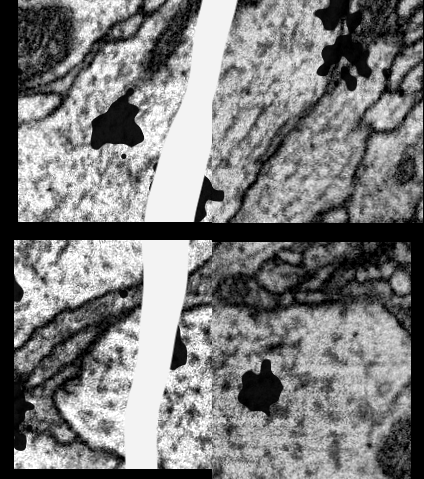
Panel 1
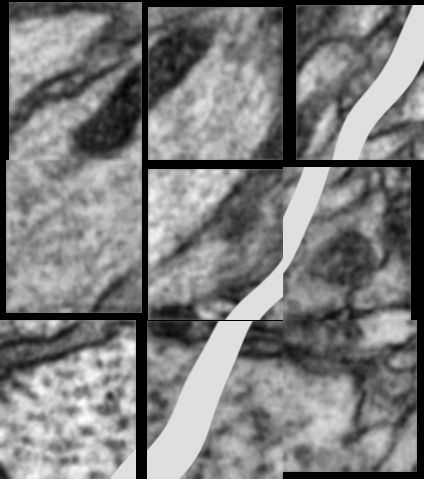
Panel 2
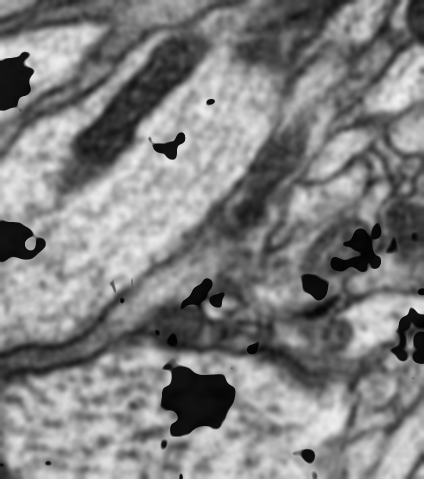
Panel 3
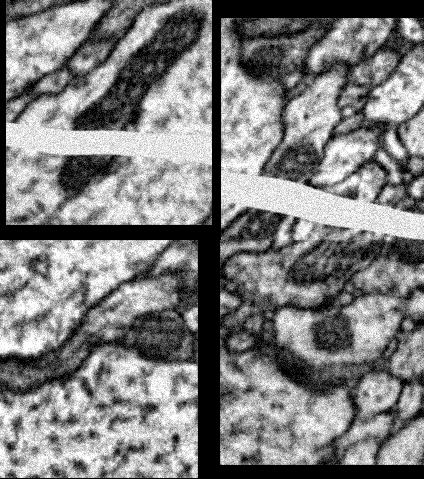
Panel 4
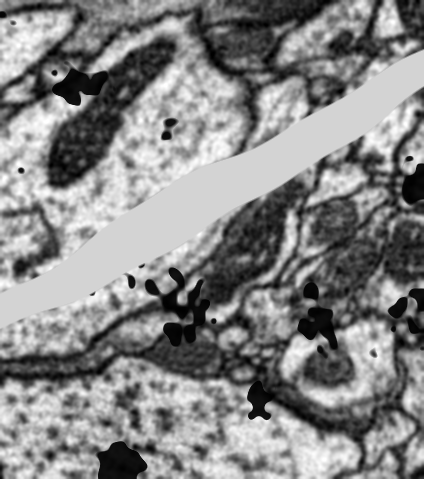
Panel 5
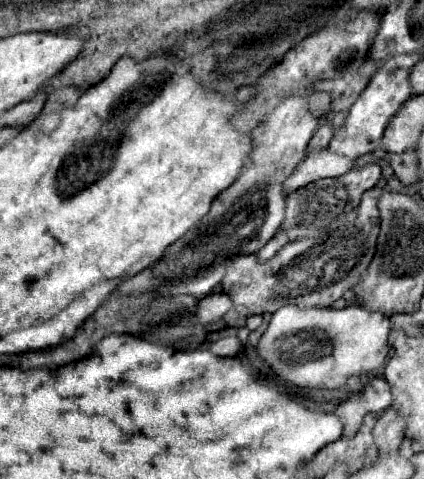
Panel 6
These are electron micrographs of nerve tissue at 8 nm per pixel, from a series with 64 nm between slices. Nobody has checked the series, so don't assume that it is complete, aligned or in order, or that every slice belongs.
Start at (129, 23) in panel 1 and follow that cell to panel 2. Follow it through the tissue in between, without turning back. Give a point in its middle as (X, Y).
(68, 86)

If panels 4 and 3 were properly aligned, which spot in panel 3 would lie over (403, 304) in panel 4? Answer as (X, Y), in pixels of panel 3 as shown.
(398, 310)

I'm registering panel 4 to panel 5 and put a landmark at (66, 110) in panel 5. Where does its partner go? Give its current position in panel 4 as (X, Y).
(83, 102)

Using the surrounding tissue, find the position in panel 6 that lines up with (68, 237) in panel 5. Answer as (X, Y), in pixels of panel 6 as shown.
(76, 252)

